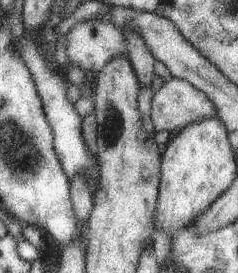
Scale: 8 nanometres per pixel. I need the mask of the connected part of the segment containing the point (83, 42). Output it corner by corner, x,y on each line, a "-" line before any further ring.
88,20
78,24
66,40
66,57
86,73
100,73
110,60
124,55
124,33
109,21

